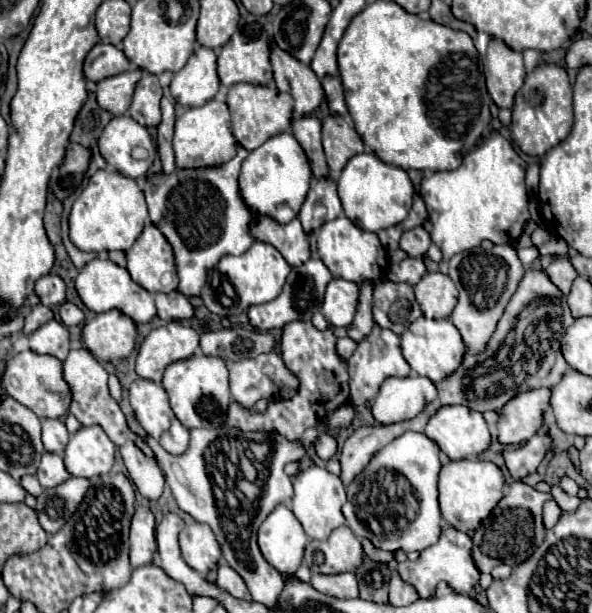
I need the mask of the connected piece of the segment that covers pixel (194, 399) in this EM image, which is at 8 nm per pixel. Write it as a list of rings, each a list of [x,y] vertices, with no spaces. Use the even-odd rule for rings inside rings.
[[[193,355],[185,361],[175,361],[165,369],[163,377],[163,389],[169,395],[171,409],[175,417],[187,427],[187,429],[215,429],[221,425],[221,411],[223,417],[227,413],[227,407],[231,403],[229,393],[229,373],[227,365],[219,357],[205,357],[205,355]]]

